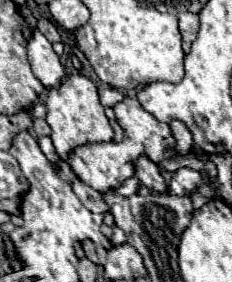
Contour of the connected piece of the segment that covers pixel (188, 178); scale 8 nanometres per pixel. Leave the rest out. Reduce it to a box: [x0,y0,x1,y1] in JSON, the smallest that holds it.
[163,169,201,195]

